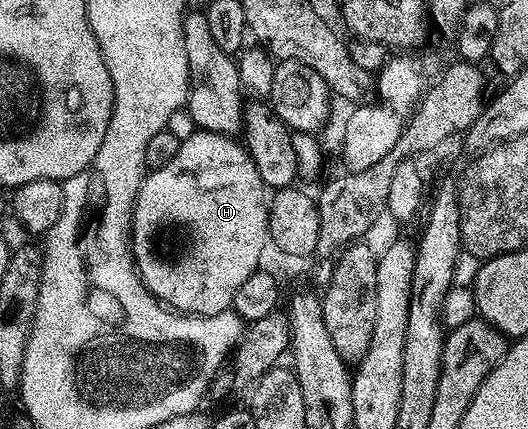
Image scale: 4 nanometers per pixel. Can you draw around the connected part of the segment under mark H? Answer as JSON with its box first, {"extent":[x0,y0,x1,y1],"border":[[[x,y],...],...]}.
{"extent":[130,130,270,318],"border":[[[200,130],[191,134],[185,142],[180,143],[178,156],[166,164],[166,168],[153,170],[144,179],[140,191],[136,197],[136,206],[132,210],[132,232],[130,241],[132,243],[132,259],[136,262],[136,271],[139,272],[141,280],[153,296],[160,299],[165,306],[181,313],[191,314],[202,318],[208,318],[211,314],[217,314],[231,307],[238,288],[246,281],[261,265],[260,257],[264,249],[269,249],[270,239],[268,237],[268,202],[266,201],[266,187],[262,176],[258,176],[258,168],[254,160],[248,155],[247,150],[235,137],[227,134],[211,134],[208,130]]]}

